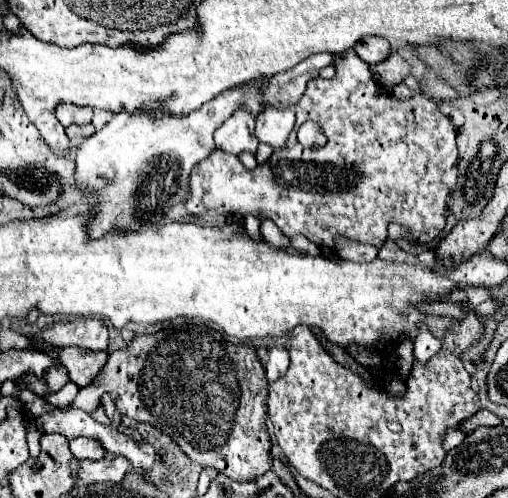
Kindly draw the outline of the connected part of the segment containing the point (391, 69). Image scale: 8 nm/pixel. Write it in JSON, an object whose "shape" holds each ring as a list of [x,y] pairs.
{"shape":[[[393,52],[393,54],[389,56],[389,60],[387,60],[387,62],[377,64],[377,66],[373,66],[371,70],[373,70],[373,72],[375,72],[375,76],[379,78],[379,82],[381,82],[381,84],[385,84],[385,86],[401,84],[401,82],[403,82],[403,78],[411,76],[409,62],[407,62],[403,56],[399,56],[397,52]]]}

